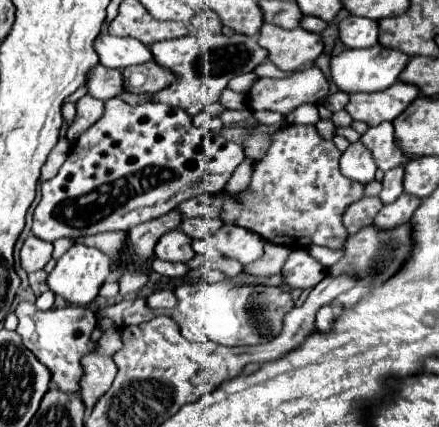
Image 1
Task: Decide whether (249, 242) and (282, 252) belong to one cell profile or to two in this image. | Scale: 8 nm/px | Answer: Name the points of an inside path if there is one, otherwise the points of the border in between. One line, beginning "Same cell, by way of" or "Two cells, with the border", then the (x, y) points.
Two cells, with the border (243, 266), (256, 263), (258, 260), (261, 260), (263, 258), (266, 242)

